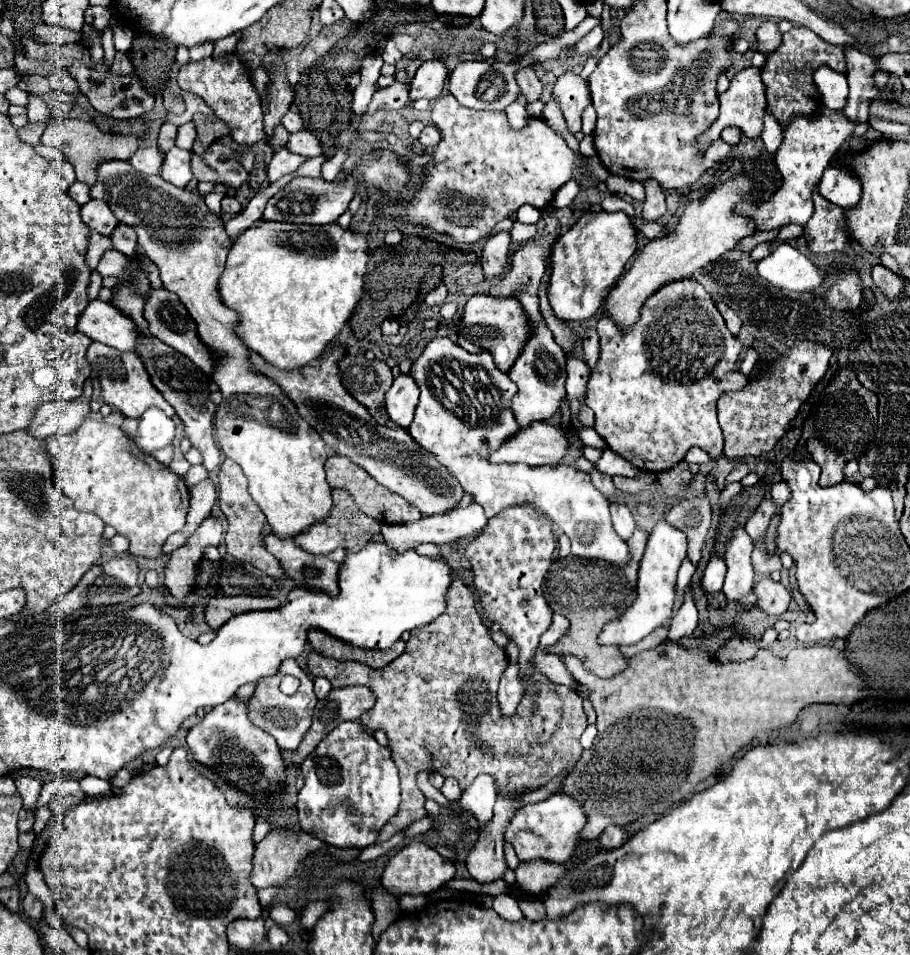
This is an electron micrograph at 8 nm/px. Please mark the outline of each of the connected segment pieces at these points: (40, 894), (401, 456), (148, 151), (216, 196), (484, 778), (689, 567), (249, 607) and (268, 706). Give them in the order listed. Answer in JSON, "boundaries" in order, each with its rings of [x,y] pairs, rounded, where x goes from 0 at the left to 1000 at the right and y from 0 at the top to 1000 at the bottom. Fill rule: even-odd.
{"boundaries":[[[[33,904],[33,906],[31,906],[29,927],[31,927],[31,933],[46,943],[48,952],[62,952],[62,941],[59,941],[59,937],[55,935],[55,931],[51,929],[51,925],[48,925],[48,920],[46,920],[46,914],[42,912],[40,904]]],[[[367,359],[367,363],[360,365],[360,374],[345,376],[332,386],[321,388],[310,388],[297,382],[279,368],[275,368],[275,378],[288,393],[297,395],[308,403],[308,407],[312,407],[312,412],[330,430],[330,437],[349,451],[358,466],[363,466],[369,474],[387,481],[387,485],[404,493],[418,508],[442,518],[448,527],[457,529],[464,539],[484,539],[499,533],[505,527],[510,514],[505,506],[497,502],[497,495],[479,479],[462,470],[448,451],[415,445],[407,430],[402,430],[402,426],[378,407],[371,386],[378,370],[380,363],[376,359]]],[[[154,154],[143,166],[145,175],[158,183],[174,183],[180,171],[180,160],[174,154]]],[[[233,200],[233,202],[229,202],[229,204],[224,206],[226,215],[231,217],[231,221],[233,221],[240,229],[244,229],[244,219],[242,219],[242,210],[244,210],[244,206],[246,206],[246,202],[237,202],[237,200]]],[[[525,812],[519,824],[512,830],[508,830],[505,845],[510,849],[519,849],[525,860],[534,862],[541,858],[541,843],[545,835],[545,818],[538,812]]],[[[752,585],[752,587],[749,587],[749,594],[747,594],[747,598],[745,598],[745,610],[743,610],[743,619],[745,619],[747,627],[752,627],[754,615],[758,613],[758,606],[760,606],[763,598],[765,598],[765,594],[763,594],[756,585]]],[[[273,623],[237,625],[226,636],[226,652],[233,659],[240,659],[257,644],[284,638],[301,638],[301,636],[308,636],[308,627],[303,625],[273,625]]],[[[312,690],[312,694],[308,696],[308,703],[299,709],[290,709],[281,715],[281,724],[279,728],[273,732],[273,751],[277,753],[277,757],[281,761],[286,761],[288,765],[292,765],[295,770],[299,770],[305,778],[308,784],[319,784],[323,786],[334,768],[341,763],[343,757],[343,742],[347,738],[347,728],[345,728],[345,713],[343,709],[323,692],[323,690]],[[312,707],[323,707],[330,711],[330,721],[323,728],[312,728],[305,717],[310,713]]]]}

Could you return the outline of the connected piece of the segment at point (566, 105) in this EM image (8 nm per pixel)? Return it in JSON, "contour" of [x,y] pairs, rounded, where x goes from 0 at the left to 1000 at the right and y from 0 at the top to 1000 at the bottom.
{"contour":[[[624,74],[613,81],[609,89],[609,99],[613,104],[615,116],[622,125],[626,139],[635,139],[640,135],[640,116],[648,108],[648,95],[644,87],[637,83],[637,79]]]}

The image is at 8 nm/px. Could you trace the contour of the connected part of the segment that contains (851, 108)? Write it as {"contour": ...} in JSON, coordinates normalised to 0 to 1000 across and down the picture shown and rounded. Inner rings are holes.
{"contour":[[[927,49],[930,55],[930,83],[934,89],[932,108],[927,112],[927,120],[936,125],[936,129],[954,129],[954,108],[965,99],[960,91],[958,79],[965,74],[958,58],[943,53],[941,49]]]}

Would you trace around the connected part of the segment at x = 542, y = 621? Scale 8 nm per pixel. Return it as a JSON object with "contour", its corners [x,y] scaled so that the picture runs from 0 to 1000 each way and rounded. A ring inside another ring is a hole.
{"contour":[[[587,531],[549,535],[549,539],[541,541],[541,546],[536,546],[532,556],[512,571],[512,585],[516,587],[521,598],[521,615],[527,623],[527,634],[532,638],[532,644],[538,652],[549,654],[552,663],[563,673],[567,673],[567,677],[571,680],[571,686],[587,686],[591,682],[593,665],[607,654],[609,640],[602,638],[602,631],[596,623],[596,608],[604,596],[607,579],[609,579],[607,548],[600,539],[591,537]]]}

